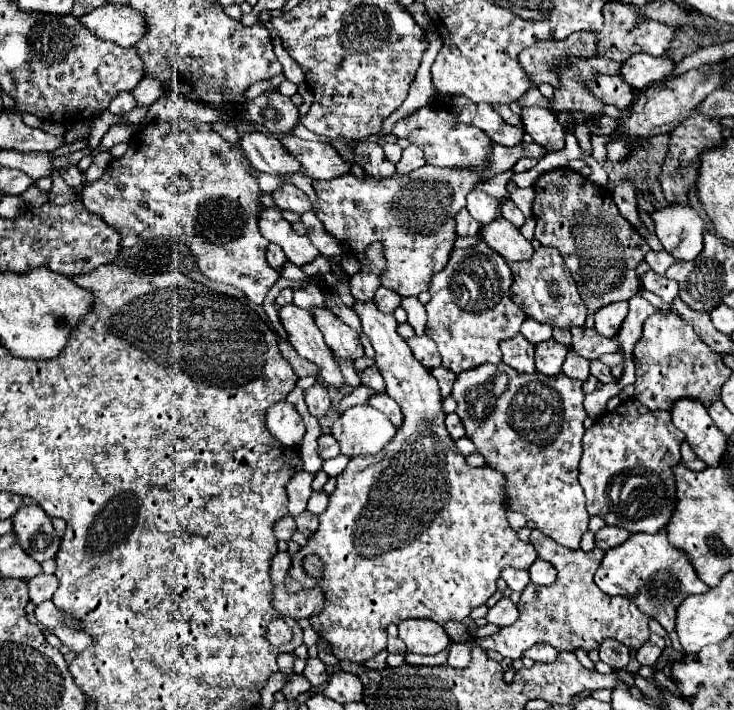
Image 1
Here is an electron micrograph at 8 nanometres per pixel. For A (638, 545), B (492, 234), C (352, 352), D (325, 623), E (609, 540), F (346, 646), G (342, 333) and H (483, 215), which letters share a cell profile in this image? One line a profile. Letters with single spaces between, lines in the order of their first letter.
A
B
C G
D F
E
H

